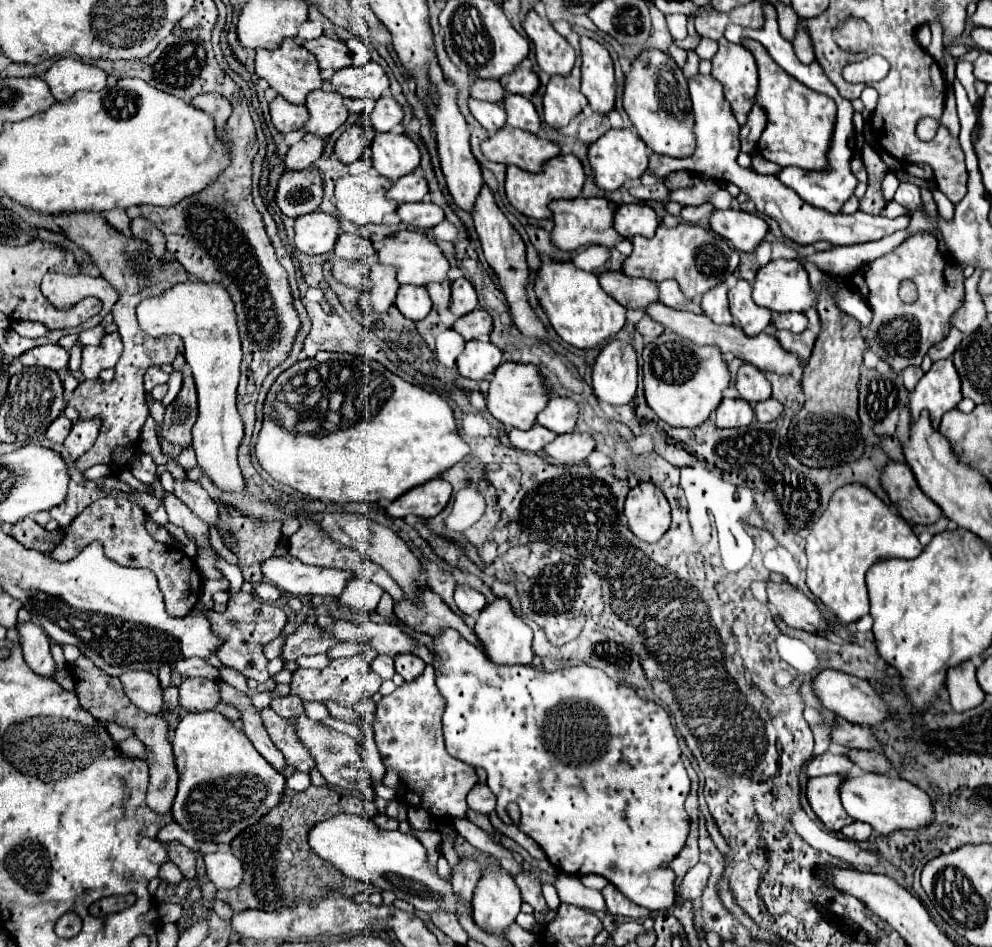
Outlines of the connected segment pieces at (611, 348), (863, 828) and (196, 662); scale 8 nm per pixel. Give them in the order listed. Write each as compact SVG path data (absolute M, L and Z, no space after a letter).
M624 340L608 342L592 368L592 388L598 400L612 406L628 404L638 382L638 360L632 344Z
M852 822L846 828L842 828L840 834L846 836L848 840L864 842L864 840L868 840L872 836L872 828L870 828L870 824L864 824L864 822Z
M186 658L180 660L178 664L174 664L174 670L182 676L182 678L192 678L192 676L204 676L208 680L222 680L220 678L220 670L210 666L204 658Z

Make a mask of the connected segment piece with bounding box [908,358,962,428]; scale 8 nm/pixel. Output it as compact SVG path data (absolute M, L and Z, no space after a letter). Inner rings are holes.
M938 360L932 368L920 378L916 390L910 396L910 412L912 418L918 418L922 410L930 412L932 426L940 426L940 418L944 412L956 408L962 400L960 392L960 376L956 374L953 360Z

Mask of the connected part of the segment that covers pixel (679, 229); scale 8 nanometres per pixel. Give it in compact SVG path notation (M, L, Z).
M678 224L676 228L660 226L654 238L634 236L632 244L634 252L624 262L626 276L652 278L654 282L674 278L682 292L692 300L706 294L710 288L714 288L714 284L724 282L726 274L732 274L738 268L738 252L730 248L728 240L696 224Z

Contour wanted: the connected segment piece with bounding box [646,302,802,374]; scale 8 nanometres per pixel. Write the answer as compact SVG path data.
M660 302L650 304L650 308L646 308L646 314L650 318L658 320L660 324L664 324L666 330L670 330L670 332L678 332L680 336L686 336L688 340L694 340L696 344L702 344L702 346L704 344L718 346L722 352L732 352L740 360L750 362L750 364L758 366L760 370L768 370L768 372L776 372L776 374L792 374L796 368L802 368L802 360L796 354L784 350L780 346L780 342L774 336L766 334L766 332L750 338L750 336L746 336L742 332L742 328L738 328L734 324L714 324L706 316L698 316L698 314L692 314L692 312L680 312L680 310L668 308L668 306L660 304Z

